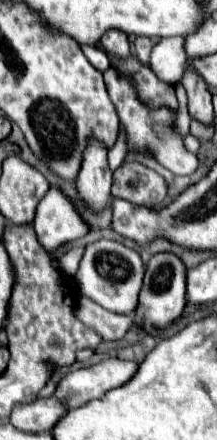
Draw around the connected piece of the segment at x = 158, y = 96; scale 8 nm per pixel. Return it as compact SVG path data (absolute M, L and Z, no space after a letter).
M134 57L126 59L126 63L118 63L118 59L112 59L112 65L122 67L122 71L130 71L130 79L136 81L138 93L142 95L142 99L150 105L150 107L158 107L158 105L166 105L170 109L178 109L178 101L174 95L174 87L168 83L162 83L150 67L138 63Z

